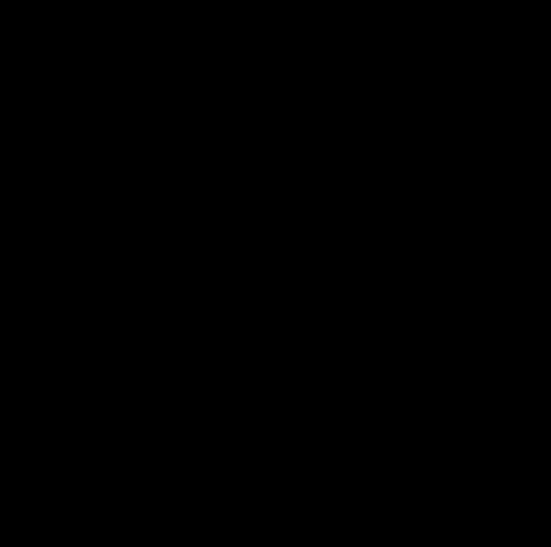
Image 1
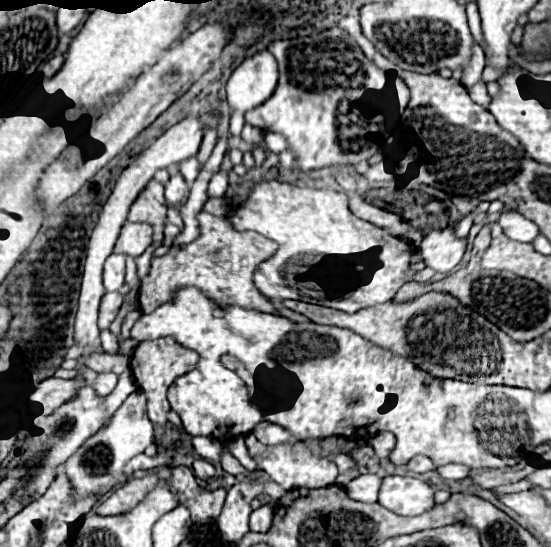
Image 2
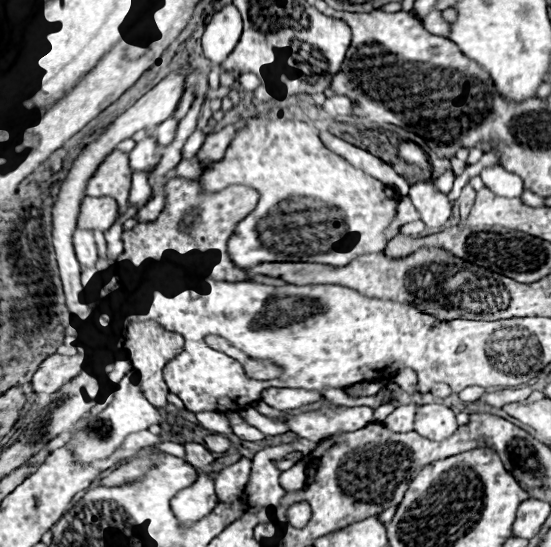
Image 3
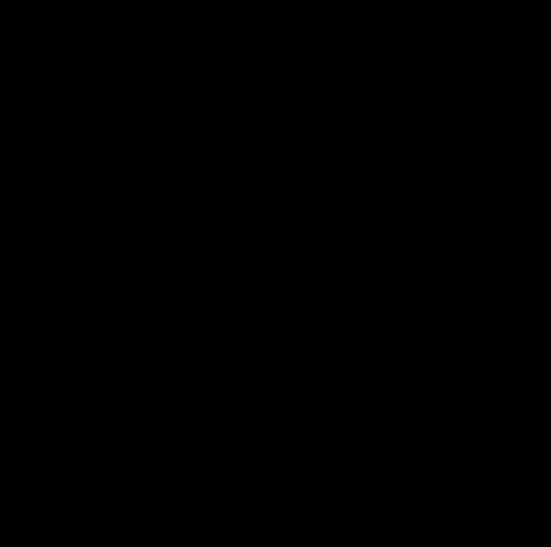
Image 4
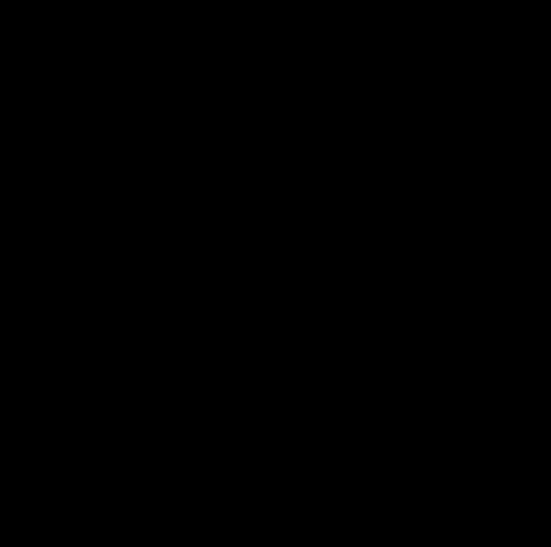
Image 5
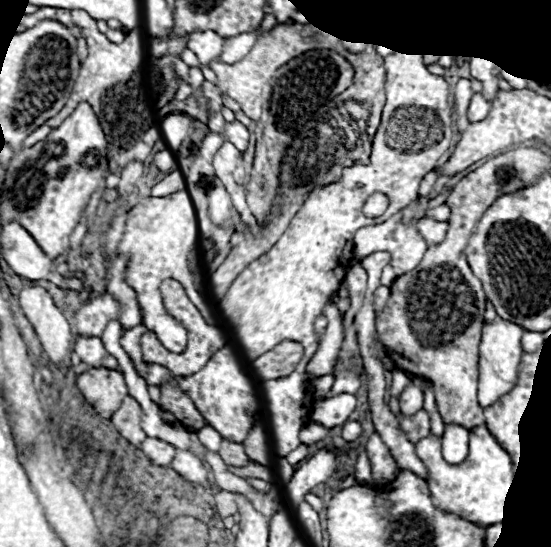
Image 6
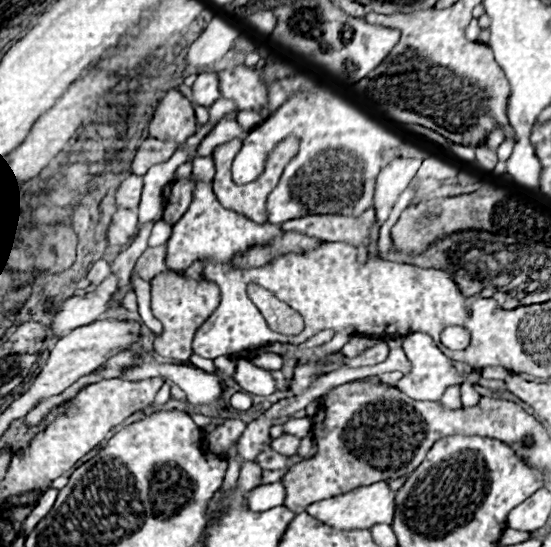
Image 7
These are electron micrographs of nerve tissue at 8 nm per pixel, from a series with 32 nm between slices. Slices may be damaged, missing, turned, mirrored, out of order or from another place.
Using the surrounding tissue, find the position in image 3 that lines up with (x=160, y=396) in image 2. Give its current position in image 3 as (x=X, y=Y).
(x=156, y=377)

